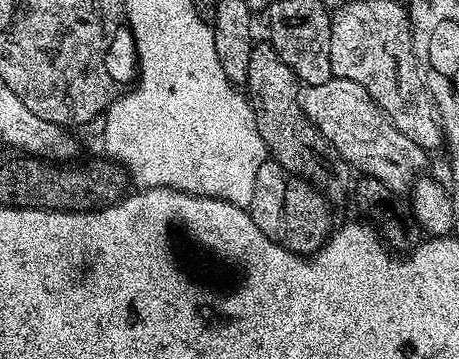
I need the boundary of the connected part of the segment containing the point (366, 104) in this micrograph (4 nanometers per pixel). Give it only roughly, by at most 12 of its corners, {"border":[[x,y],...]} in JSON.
{"border":[[354,80],[304,86],[353,171],[411,191],[429,155]]}

